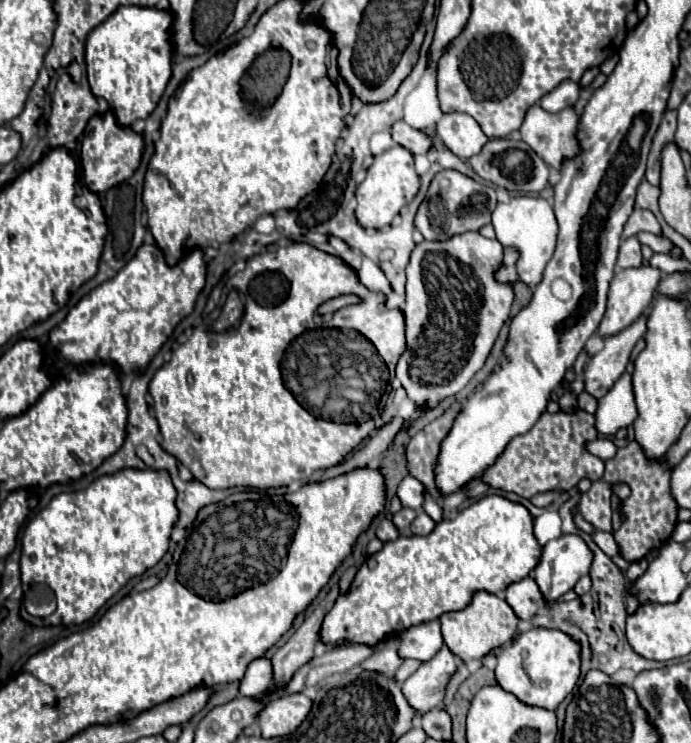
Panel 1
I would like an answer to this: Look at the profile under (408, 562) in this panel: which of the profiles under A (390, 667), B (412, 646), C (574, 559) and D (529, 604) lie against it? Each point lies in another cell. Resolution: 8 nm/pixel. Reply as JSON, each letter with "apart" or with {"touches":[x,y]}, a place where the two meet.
{"A":{"touches":[384,643]},"B":{"touches":[414,626]},"C":{"touches":[538,558]},"D":{"touches":[514,582]}}

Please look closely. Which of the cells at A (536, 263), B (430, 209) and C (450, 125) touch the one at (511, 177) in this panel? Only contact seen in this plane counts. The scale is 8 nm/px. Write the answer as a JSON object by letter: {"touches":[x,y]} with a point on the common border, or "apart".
{"A":{"touches":[525,193]},"B":{"touches":[489,183]},"C":{"touches":[480,150]}}

